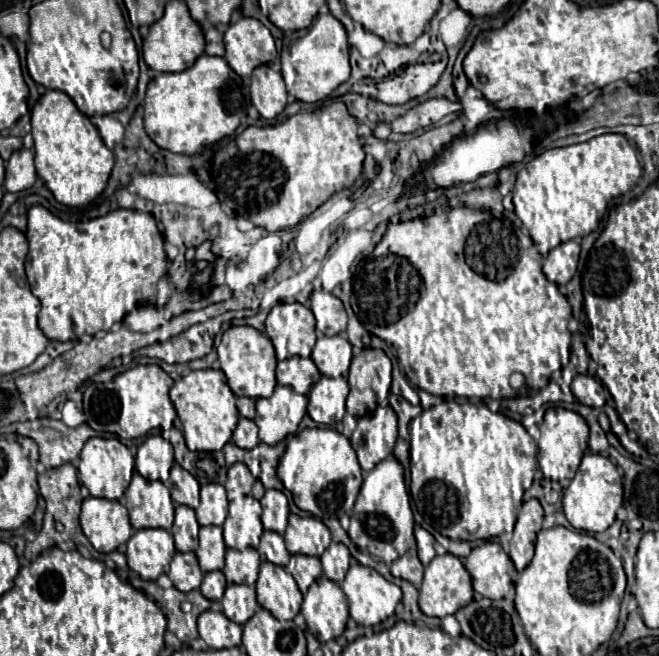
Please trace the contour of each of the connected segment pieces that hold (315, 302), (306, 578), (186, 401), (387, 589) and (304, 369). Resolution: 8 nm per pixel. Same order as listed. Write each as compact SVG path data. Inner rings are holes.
M314 289L310 301L312 301L312 313L318 321L316 329L322 335L332 337L332 335L346 331L346 311L338 297L322 289Z
M292 555L288 563L288 573L296 579L298 589L302 593L308 591L312 581L316 581L322 575L322 565L318 557L308 557L308 555Z
M190 371L186 377L174 383L170 389L170 399L184 425L182 433L190 451L220 451L232 439L238 423L236 395L228 389L222 371Z
M352 563L342 583L342 591L348 599L350 617L358 625L378 625L394 615L396 605L402 599L398 585L386 581L378 571Z
M290 357L286 361L280 361L276 367L276 379L278 385L288 385L300 395L308 395L312 385L320 379L320 371L314 365L312 359L302 357Z

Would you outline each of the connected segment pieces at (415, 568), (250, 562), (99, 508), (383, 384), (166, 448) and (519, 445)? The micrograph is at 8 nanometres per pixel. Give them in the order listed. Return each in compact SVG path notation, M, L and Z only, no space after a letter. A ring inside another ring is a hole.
M410 549L408 553L404 553L402 557L398 557L392 565L390 565L390 573L394 577L400 577L400 579L406 579L410 581L416 589L420 587L422 583L422 575L424 575L424 567L416 555L414 549Z
M228 549L226 551L226 567L222 573L226 575L228 585L250 585L254 587L258 579L258 567L260 567L260 557L256 549Z
M96 497L84 499L80 525L92 547L100 553L112 553L132 537L128 511L120 501Z
M364 349L352 359L350 365L350 395L346 399L346 411L356 419L372 413L378 407L378 393L384 393L384 401L390 387L392 363L382 349Z
M150 435L136 453L136 471L150 481L167 481L174 462L170 441L160 435Z
M442 401L411 421L409 435L410 497L420 515L420 525L424 525L426 517L426 523L434 531L448 539L462 541L492 539L502 533L512 533L524 491L532 485L538 467L538 447L518 421L502 413L492 413L486 405Z

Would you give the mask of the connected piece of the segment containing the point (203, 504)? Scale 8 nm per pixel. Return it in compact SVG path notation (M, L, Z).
M208 483L200 489L200 507L196 517L200 525L222 525L228 515L226 489L218 483Z

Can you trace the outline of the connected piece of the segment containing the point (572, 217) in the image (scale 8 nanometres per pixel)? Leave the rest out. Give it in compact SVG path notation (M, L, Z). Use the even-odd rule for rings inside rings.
M606 133L586 143L548 149L520 169L512 191L514 211L530 231L538 251L546 255L564 241L586 237L596 231L606 213L608 201L630 191L638 183L640 175L642 167L638 151L624 135Z

